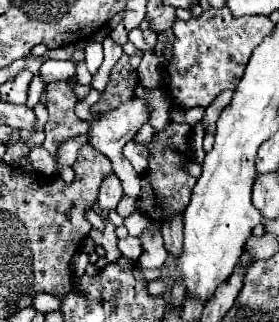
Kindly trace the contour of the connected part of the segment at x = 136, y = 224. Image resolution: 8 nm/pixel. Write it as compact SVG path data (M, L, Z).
M134 212L130 218L124 220L124 226L128 228L128 234L132 236L138 236L138 232L142 232L146 226L148 226L148 220L140 216L140 212Z

